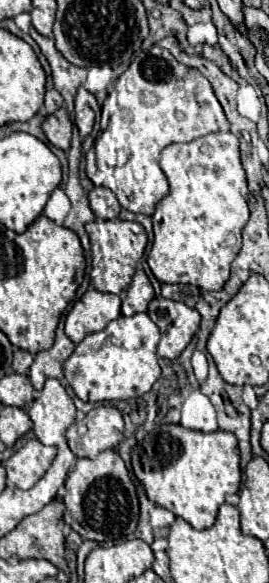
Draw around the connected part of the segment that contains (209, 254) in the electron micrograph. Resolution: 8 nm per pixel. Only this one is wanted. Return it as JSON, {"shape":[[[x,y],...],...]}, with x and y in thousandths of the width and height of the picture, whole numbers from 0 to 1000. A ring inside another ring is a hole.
{"shape":[[[792,226],[695,247],[636,247],[599,261],[599,292],[628,309],[628,333],[569,367],[569,425],[546,453],[576,477],[613,487],[710,487],[747,497],[822,497],[851,460],[896,429],[896,395],[926,377],[918,309],[888,271],[888,240],[859,226]]]}

